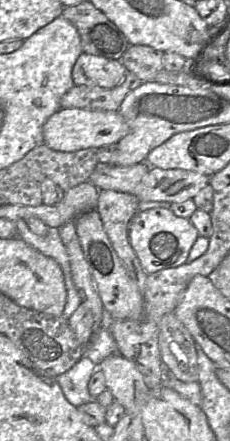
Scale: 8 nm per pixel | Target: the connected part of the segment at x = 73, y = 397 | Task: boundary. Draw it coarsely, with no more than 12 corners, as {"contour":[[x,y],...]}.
{"contour":[[83,355],[55,377],[76,408],[95,401],[88,381],[96,364]]}

